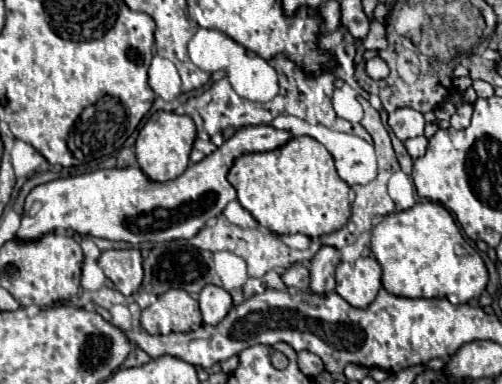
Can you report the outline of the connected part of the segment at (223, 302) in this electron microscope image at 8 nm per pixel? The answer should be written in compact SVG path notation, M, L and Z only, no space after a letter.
M205 285L199 293L199 305L203 313L203 323L217 325L233 307L233 299L223 287Z

